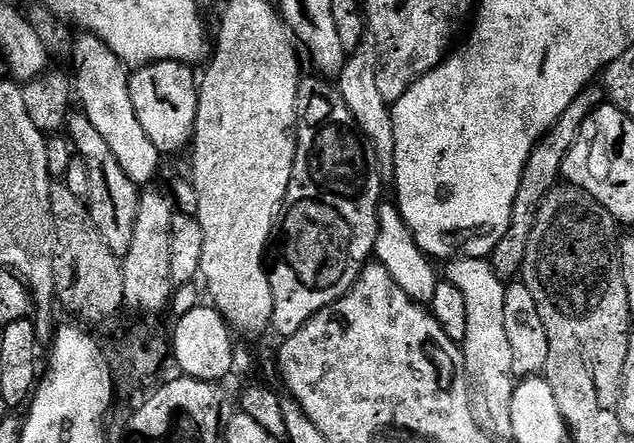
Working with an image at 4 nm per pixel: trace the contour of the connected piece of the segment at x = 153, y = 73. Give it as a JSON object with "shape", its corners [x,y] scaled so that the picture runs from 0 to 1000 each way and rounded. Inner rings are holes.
{"shape":[[[278,138],[237,142],[216,153],[203,172],[207,223],[222,289],[254,345],[298,334],[306,309],[309,255],[312,253],[312,199],[304,149]]]}

